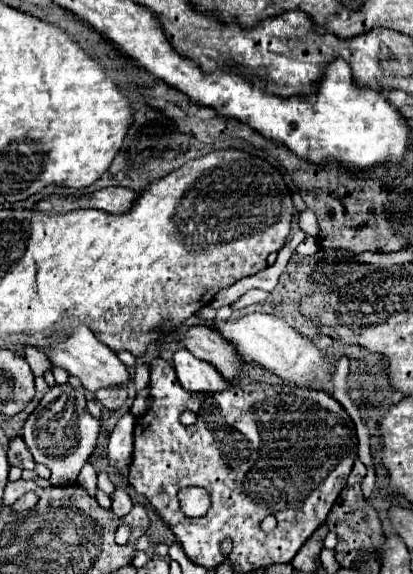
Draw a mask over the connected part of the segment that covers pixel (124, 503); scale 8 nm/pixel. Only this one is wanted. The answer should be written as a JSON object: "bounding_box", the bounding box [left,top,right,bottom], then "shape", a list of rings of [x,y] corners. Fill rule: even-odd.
{"bounding_box":[112,487,132,517],"shape":[[[116,487],[114,501],[112,501],[112,513],[116,513],[116,517],[124,517],[130,513],[130,509],[132,509],[132,501],[128,493],[124,491],[124,487]]]}

